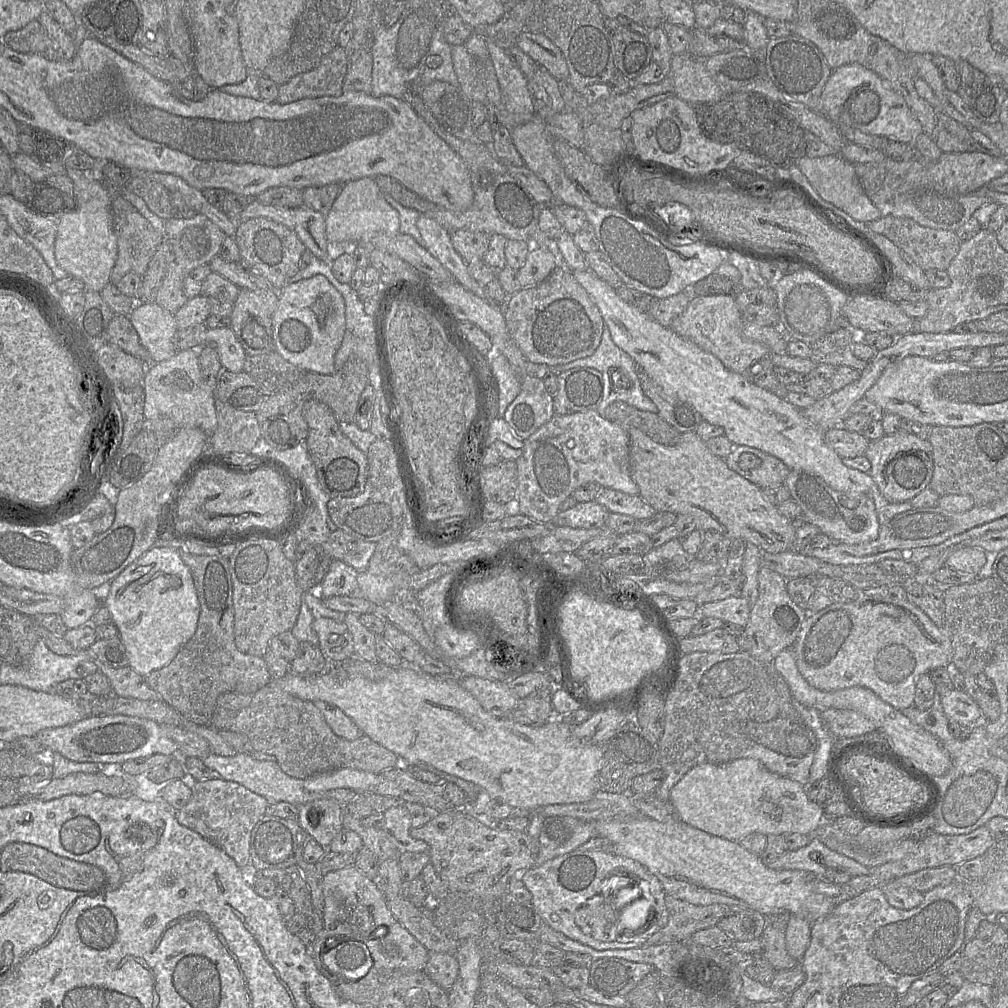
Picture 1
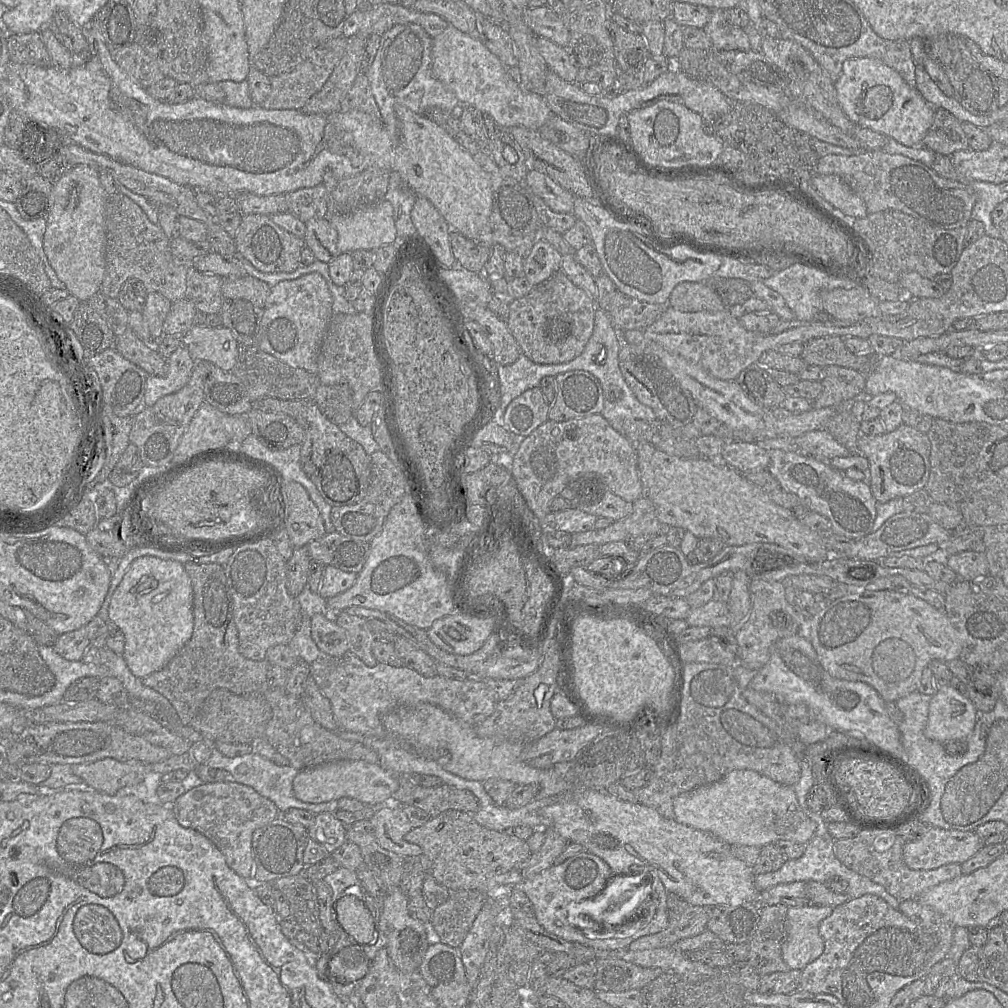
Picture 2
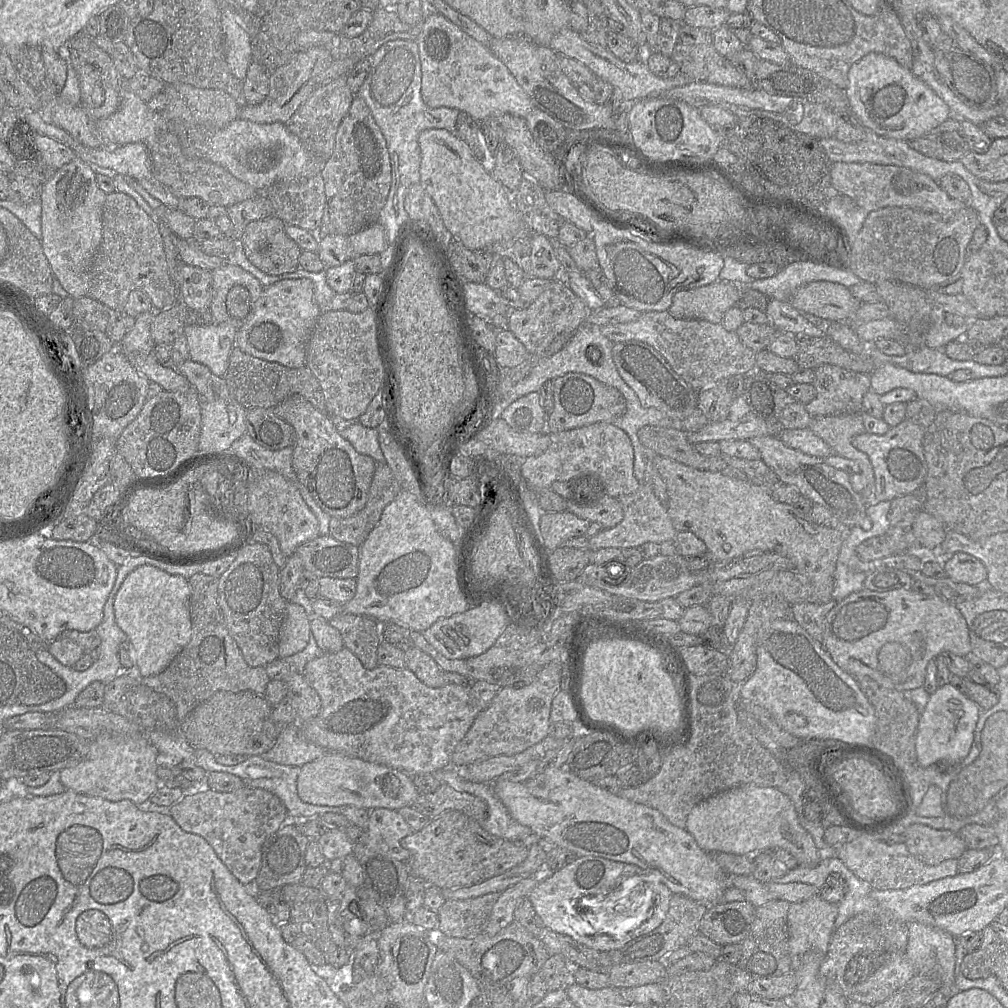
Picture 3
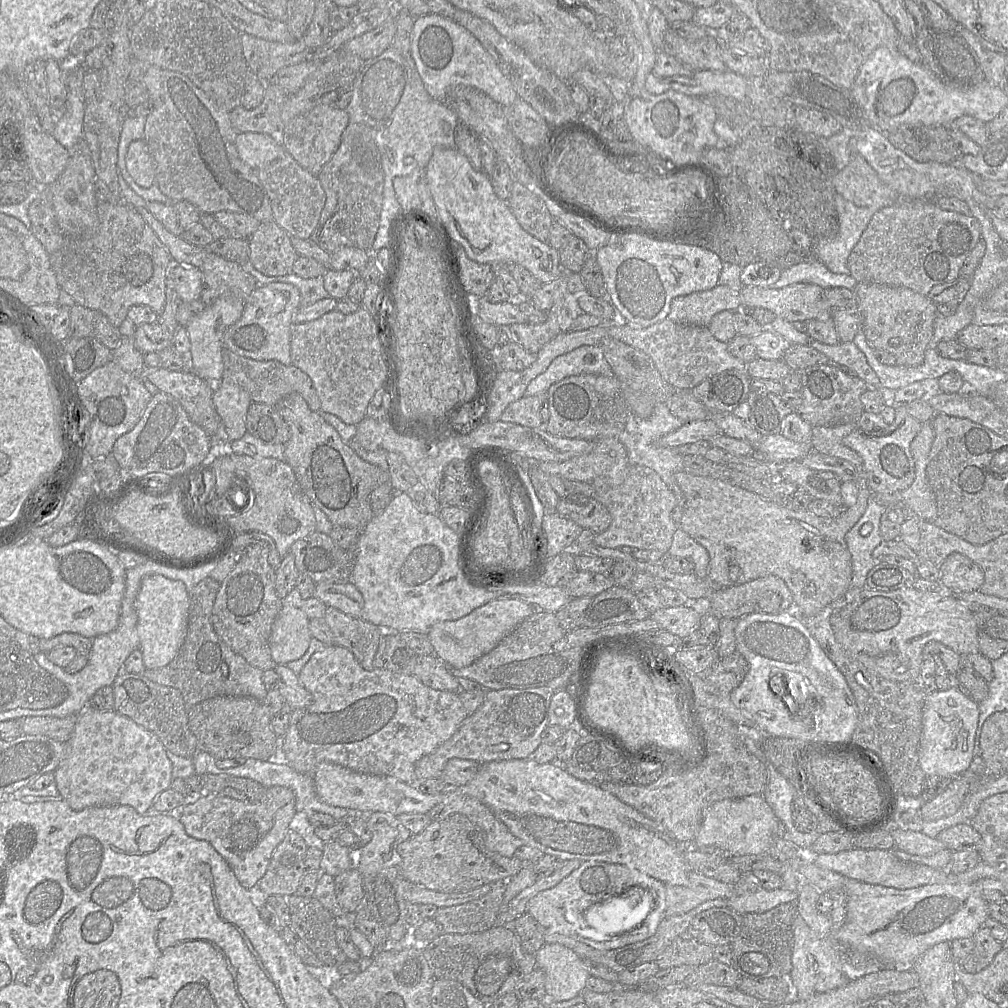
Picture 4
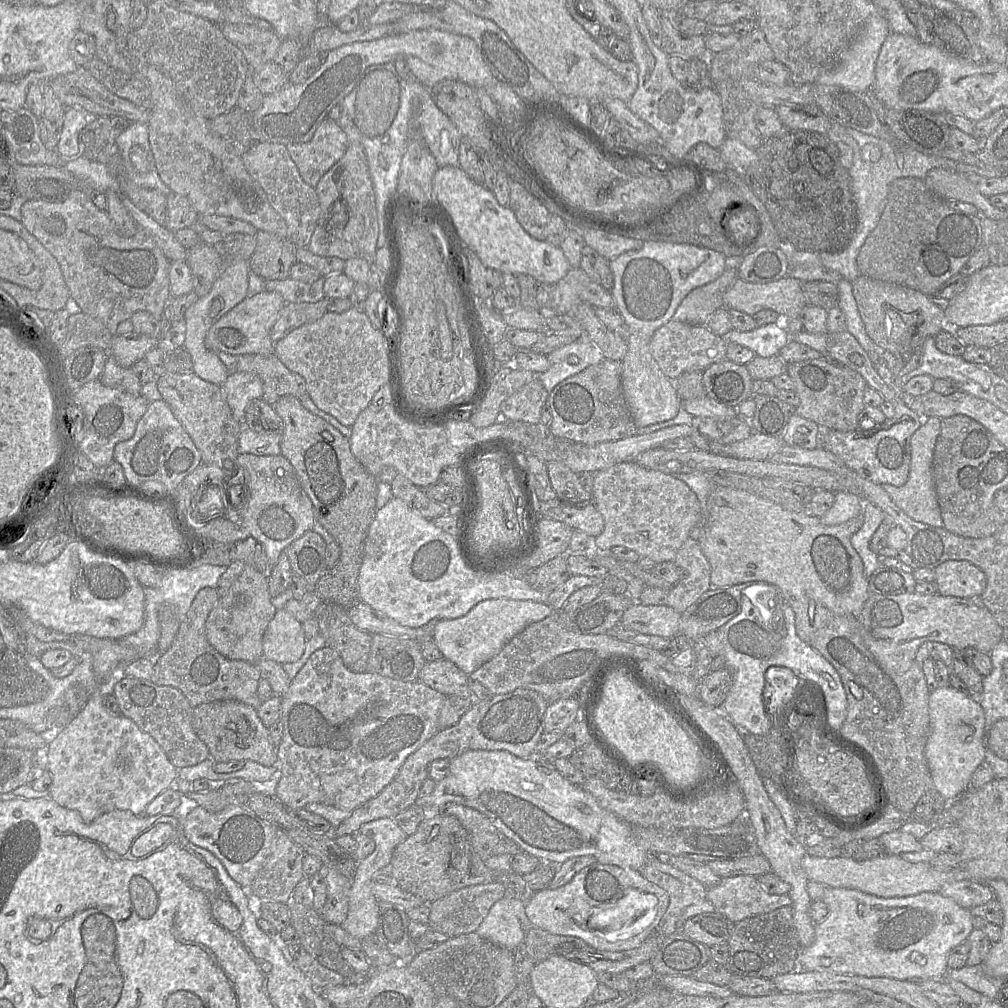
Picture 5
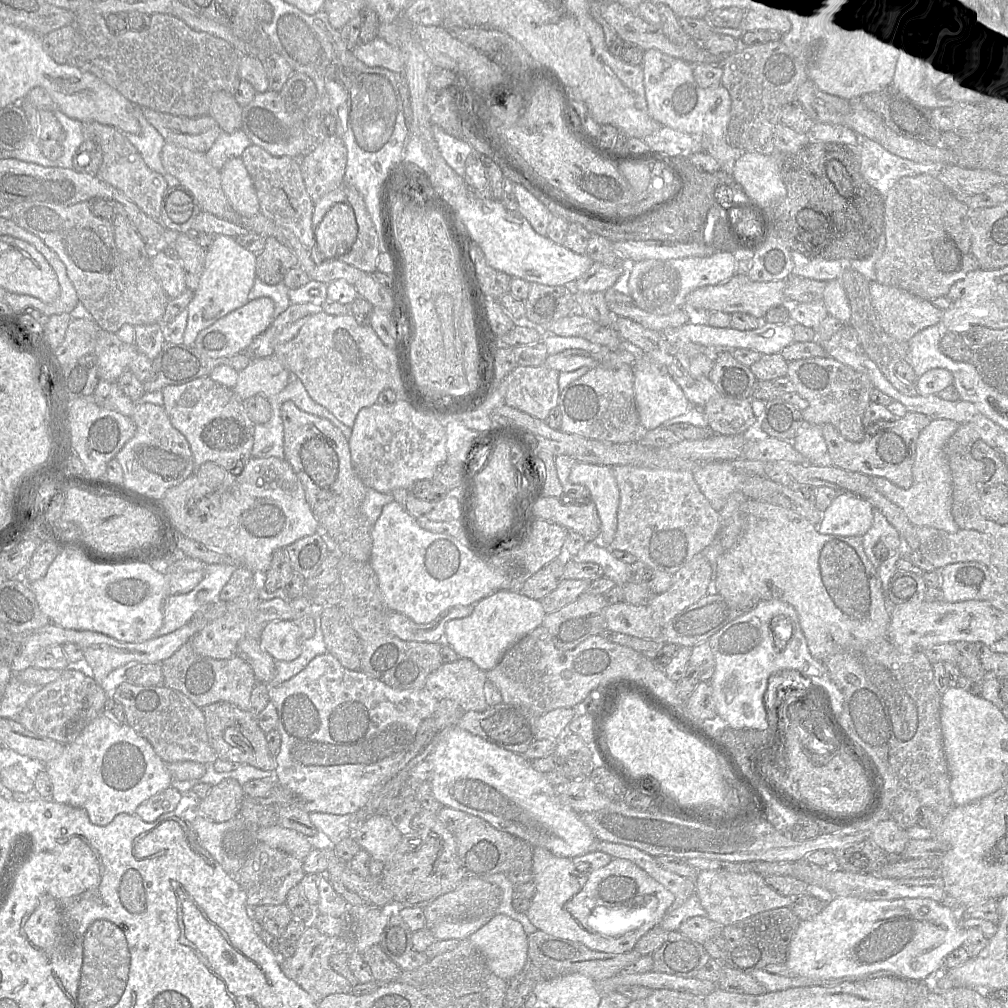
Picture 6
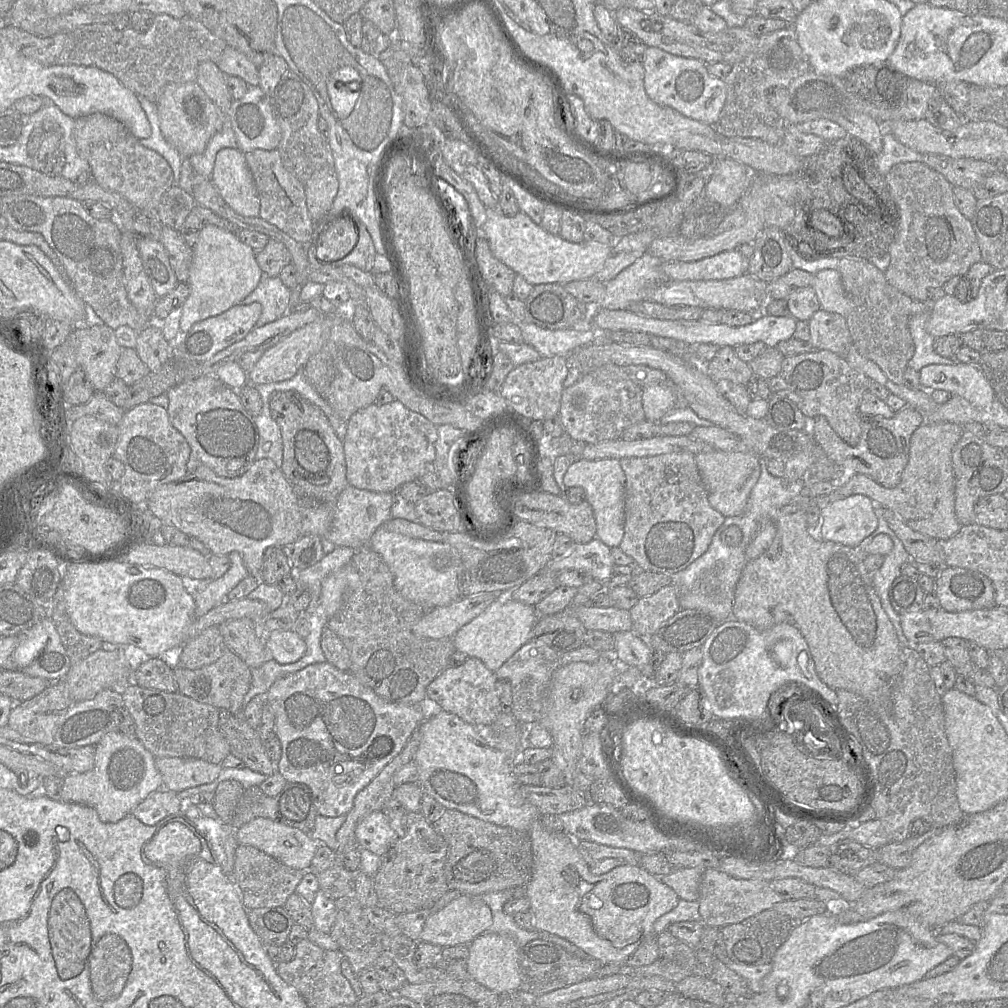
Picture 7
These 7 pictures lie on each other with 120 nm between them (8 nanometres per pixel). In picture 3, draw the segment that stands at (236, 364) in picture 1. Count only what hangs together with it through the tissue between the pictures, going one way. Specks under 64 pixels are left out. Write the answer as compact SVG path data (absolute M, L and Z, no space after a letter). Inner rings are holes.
M228 323L208 326L186 325L189 359L207 366L211 372L223 377L229 366L229 355L234 347L237 329Z

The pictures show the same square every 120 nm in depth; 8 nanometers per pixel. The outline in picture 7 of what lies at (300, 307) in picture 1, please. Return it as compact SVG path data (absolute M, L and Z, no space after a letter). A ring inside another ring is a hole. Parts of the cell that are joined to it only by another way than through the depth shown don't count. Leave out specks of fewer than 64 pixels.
M258 302L249 305L238 304L220 315L195 323L187 333L180 330L175 343L170 343L172 345L172 354L196 362L205 362L218 352L245 338L255 328L261 312L262 306Z

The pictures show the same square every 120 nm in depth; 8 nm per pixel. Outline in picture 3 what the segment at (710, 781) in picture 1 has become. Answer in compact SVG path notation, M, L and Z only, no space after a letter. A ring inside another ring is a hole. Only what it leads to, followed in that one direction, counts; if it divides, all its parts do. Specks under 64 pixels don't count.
M747 784L717 793L692 808L686 830L708 853L754 855L765 849L782 848L796 858L798 865L807 867L816 866L822 857L812 836L800 824L789 797L774 787Z

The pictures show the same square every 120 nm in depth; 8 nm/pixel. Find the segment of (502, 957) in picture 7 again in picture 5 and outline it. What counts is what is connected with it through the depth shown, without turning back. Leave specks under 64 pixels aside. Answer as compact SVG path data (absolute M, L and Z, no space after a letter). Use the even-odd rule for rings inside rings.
M510 896L498 900L475 932L482 938L514 951L525 940L526 931L511 901Z

